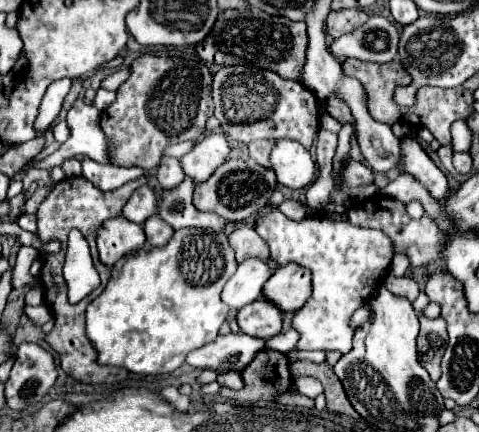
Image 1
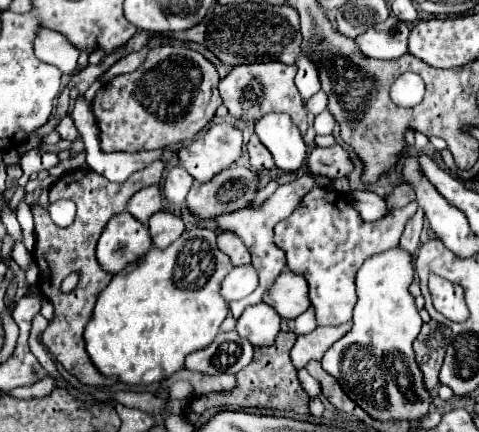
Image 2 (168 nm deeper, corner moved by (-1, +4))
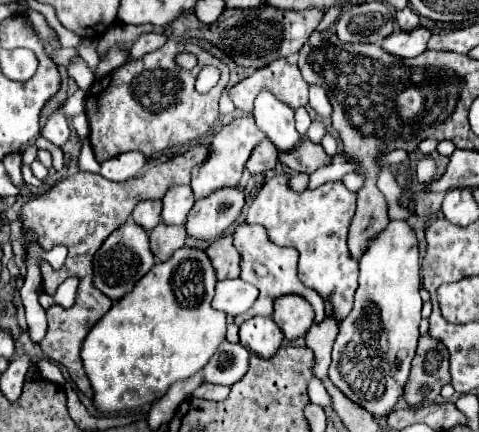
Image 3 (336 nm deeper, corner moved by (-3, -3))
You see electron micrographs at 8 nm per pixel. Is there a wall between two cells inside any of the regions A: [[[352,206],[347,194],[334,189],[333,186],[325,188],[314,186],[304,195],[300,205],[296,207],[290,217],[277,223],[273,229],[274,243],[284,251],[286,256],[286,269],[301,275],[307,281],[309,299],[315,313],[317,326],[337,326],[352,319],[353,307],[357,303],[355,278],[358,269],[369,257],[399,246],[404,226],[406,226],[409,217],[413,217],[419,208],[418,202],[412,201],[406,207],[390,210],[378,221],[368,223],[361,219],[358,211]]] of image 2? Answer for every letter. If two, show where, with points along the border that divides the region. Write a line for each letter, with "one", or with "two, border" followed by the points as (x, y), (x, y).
A: one

